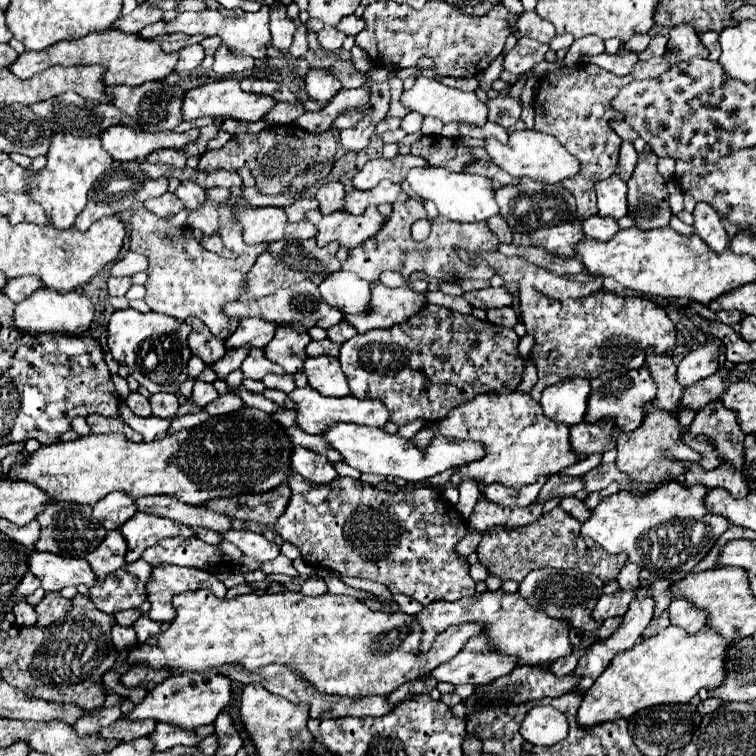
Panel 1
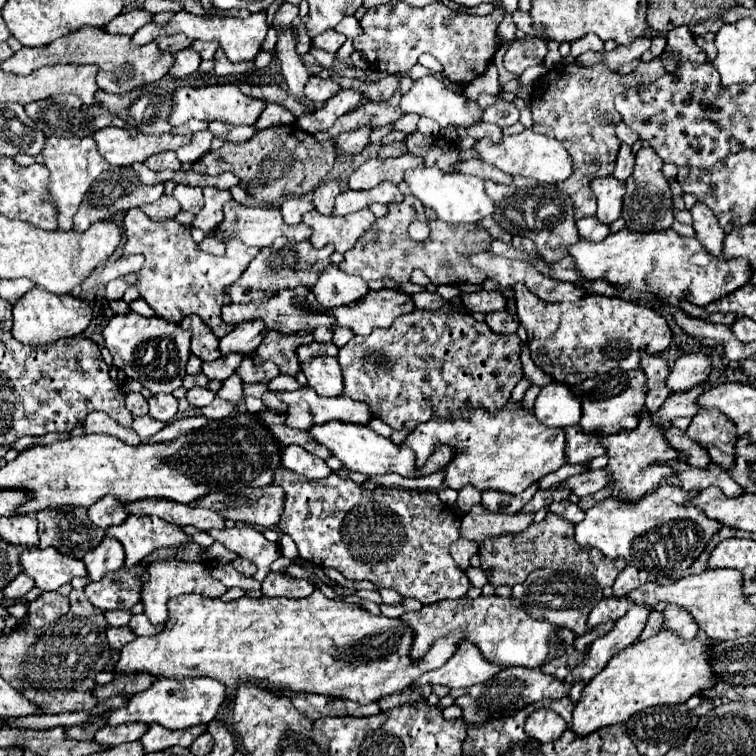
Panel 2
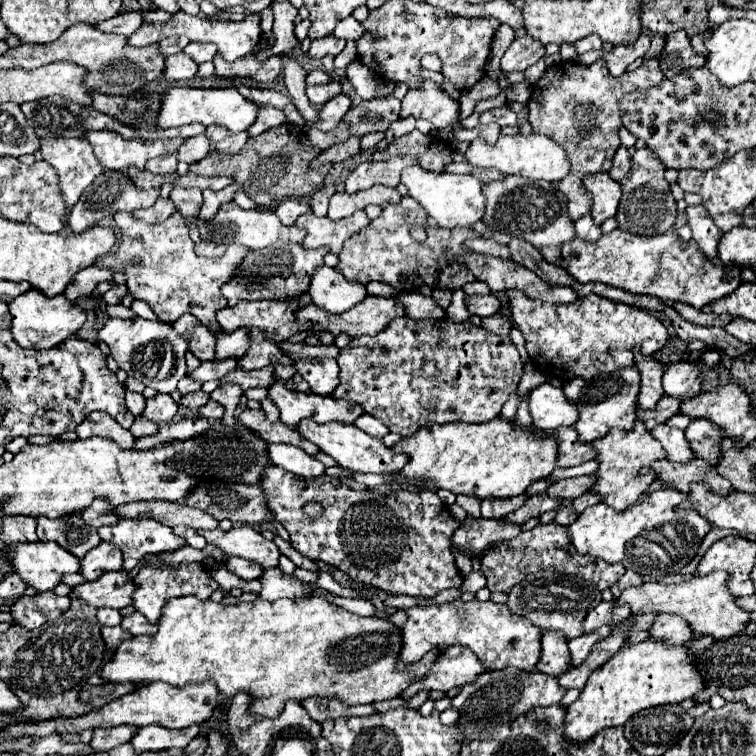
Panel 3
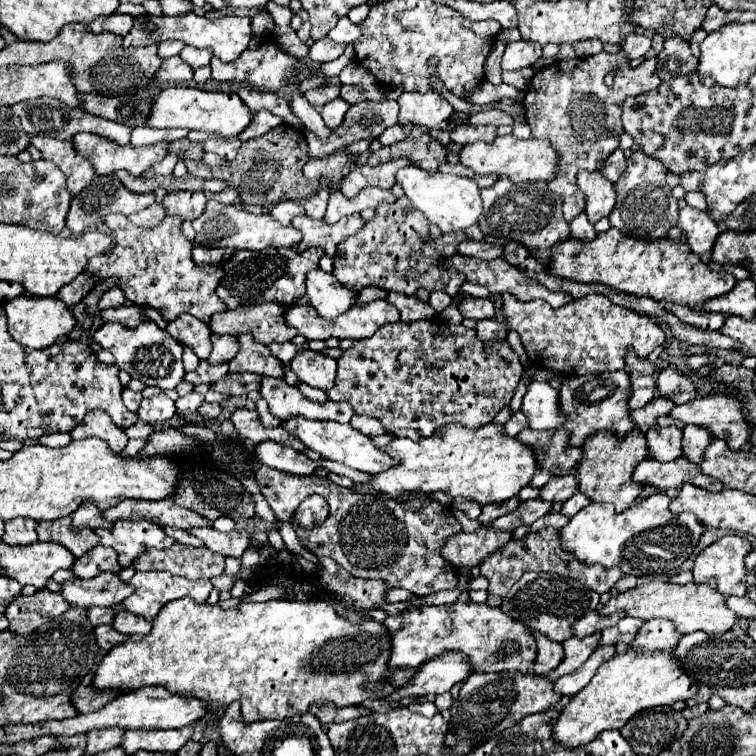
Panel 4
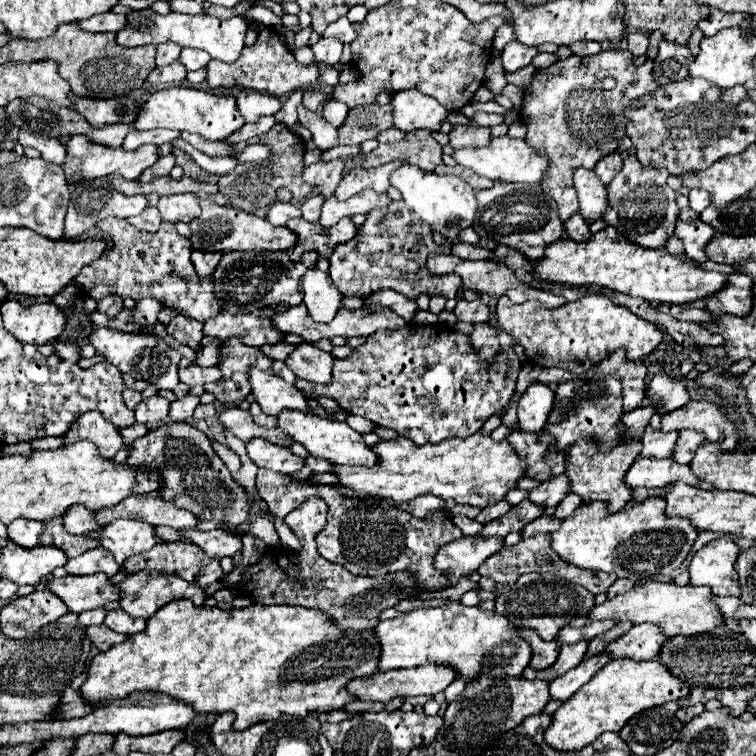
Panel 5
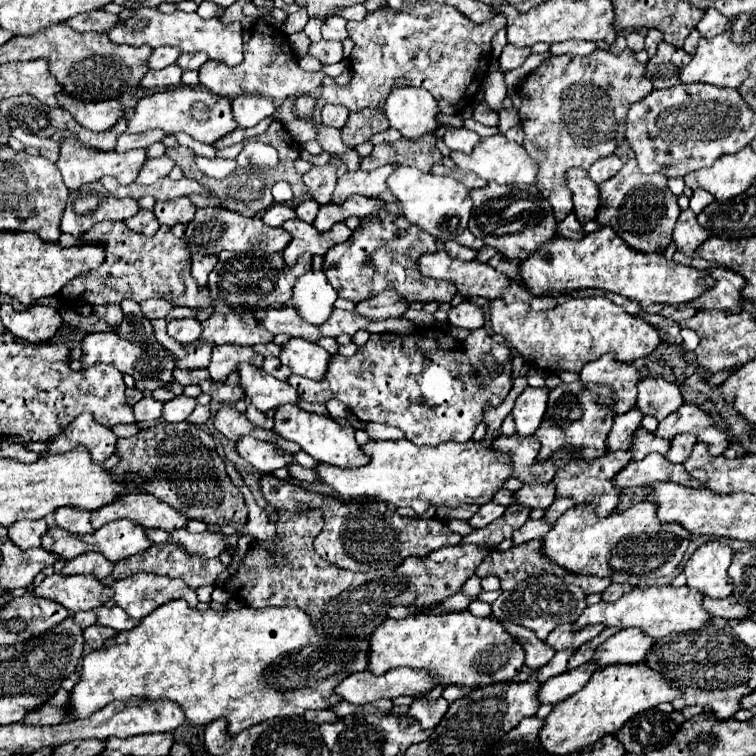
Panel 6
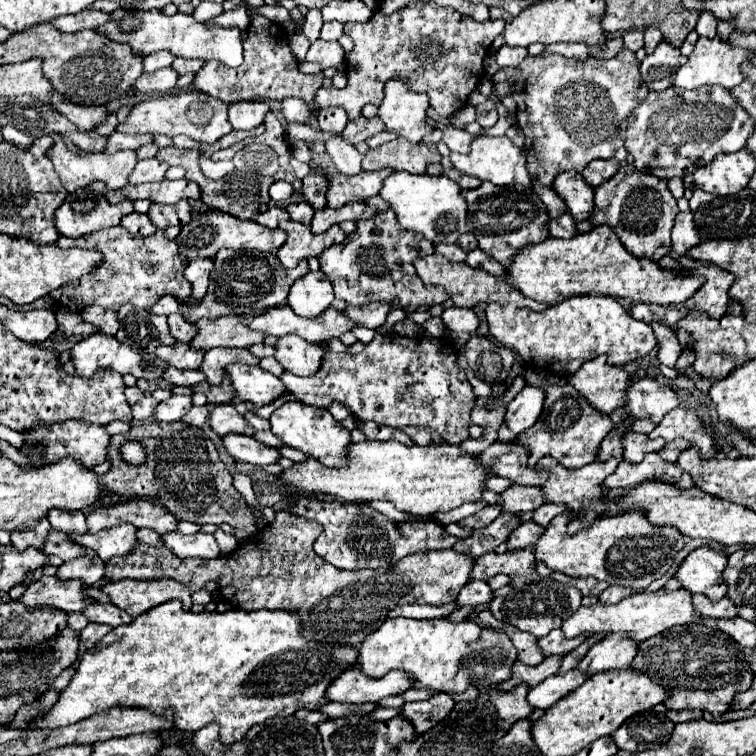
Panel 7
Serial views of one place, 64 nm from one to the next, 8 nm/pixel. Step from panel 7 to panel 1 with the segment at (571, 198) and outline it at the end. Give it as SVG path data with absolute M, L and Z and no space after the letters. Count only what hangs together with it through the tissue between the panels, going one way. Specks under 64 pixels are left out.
M610 176L608 180L602 180L596 184L596 196L598 196L598 214L600 216L612 216L622 218L628 214L628 200L626 200L626 182L620 180L620 176Z

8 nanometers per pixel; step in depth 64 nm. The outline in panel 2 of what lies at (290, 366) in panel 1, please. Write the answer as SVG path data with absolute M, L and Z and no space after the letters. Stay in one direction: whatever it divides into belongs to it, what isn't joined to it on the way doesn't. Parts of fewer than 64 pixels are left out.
M270 330L268 336L264 338L264 344L260 344L260 348L254 352L254 362L274 362L282 374L290 374L296 376L298 374L298 346L309 344L314 341L312 333L306 336L296 336L296 334L280 334L276 330Z

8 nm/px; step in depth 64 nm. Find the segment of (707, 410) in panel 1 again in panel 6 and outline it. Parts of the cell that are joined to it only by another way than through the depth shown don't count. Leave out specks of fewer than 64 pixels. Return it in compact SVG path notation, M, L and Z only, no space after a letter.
M678 434L672 440L672 446L670 446L666 458L670 462L684 462L692 454L692 448L694 448L696 442L698 442L698 438L692 436L692 434Z

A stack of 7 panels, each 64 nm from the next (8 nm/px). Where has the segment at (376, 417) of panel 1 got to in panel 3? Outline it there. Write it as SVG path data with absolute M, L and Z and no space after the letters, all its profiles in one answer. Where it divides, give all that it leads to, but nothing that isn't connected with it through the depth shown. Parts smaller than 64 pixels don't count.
M278 380L268 388L268 396L282 410L280 420L290 428L296 428L302 420L314 420L318 424L338 420L344 424L354 424L356 418L364 414L364 408L360 404L352 404L348 400L338 400L332 396L324 398L312 392L286 390Z

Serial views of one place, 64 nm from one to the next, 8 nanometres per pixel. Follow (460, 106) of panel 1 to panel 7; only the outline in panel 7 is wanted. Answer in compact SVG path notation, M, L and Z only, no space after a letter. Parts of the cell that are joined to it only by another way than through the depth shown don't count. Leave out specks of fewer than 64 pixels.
M400 80L386 84L386 98L378 108L378 116L384 120L386 130L396 132L408 142L420 142L434 128L426 124L426 110L430 100L424 92L408 90Z

